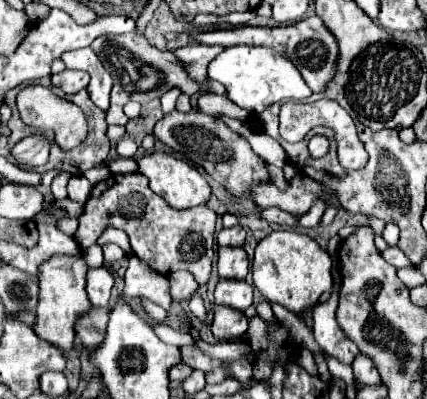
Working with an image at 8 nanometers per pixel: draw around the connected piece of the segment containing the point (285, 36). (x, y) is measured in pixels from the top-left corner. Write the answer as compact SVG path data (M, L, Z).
M310 16L304 18L292 26L278 26L278 28L260 28L260 26L240 26L232 30L214 30L214 32L204 32L196 36L198 42L202 44L220 44L224 48L238 46L238 44L248 44L248 46L272 46L286 54L294 66L300 70L302 78L314 92L324 92L328 88L328 82L334 80L336 76L336 58L338 58L338 42L332 32L324 26L320 16Z

